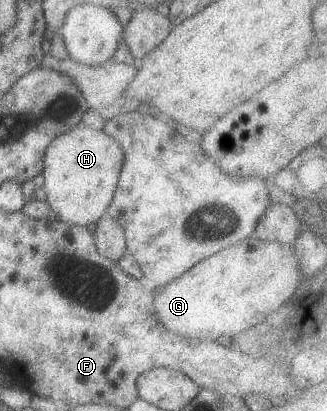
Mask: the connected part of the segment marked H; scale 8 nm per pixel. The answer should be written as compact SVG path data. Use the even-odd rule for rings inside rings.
M83 123L55 138L47 146L42 163L42 189L48 208L69 225L87 227L95 223L111 202L111 192L123 164L121 156L121 148L109 136Z

